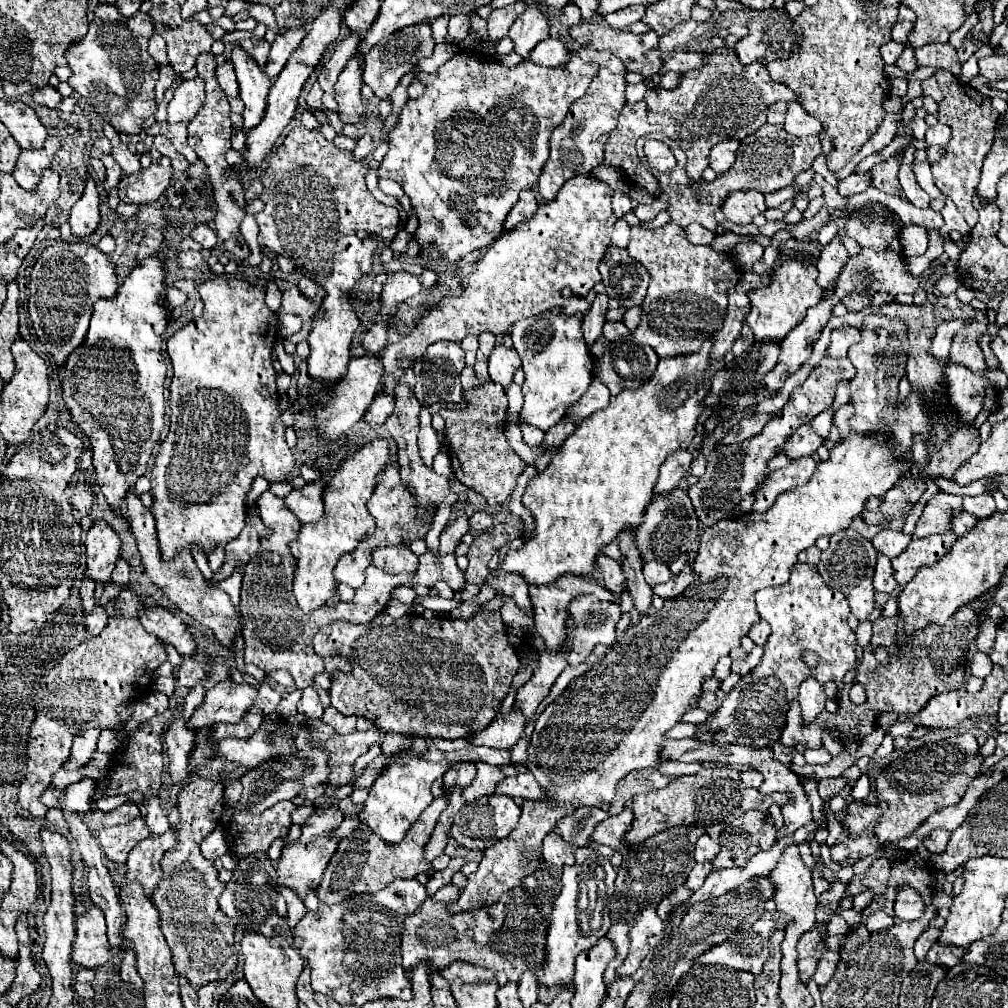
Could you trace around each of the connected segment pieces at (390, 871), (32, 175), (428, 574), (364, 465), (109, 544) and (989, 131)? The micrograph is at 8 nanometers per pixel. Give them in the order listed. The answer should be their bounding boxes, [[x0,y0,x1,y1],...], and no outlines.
[[318,795,446,903],[12,137,62,191],[408,551,464,591],[290,439,388,613],[86,521,120,583],[932,71,1000,227]]

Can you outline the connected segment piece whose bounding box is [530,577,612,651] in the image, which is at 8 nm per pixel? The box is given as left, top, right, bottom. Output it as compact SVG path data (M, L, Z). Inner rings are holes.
M560 577L558 581L554 581L554 585L546 585L546 587L530 587L530 599L532 599L532 605L534 605L534 623L536 623L536 631L544 637L548 649L558 649L564 639L566 639L566 607L570 605L570 601L578 595L584 595L584 593L592 593L596 595L598 599L612 599L610 591L604 589L600 583L588 579L588 577Z

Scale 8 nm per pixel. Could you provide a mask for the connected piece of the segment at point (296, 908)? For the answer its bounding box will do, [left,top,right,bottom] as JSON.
[280,887,307,933]

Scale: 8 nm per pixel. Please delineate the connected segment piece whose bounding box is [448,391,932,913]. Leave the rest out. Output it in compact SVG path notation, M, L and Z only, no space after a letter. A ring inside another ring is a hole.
M912 391L906 403L898 401L896 413L898 417L892 425L892 437L862 437L858 433L850 433L844 443L830 449L828 461L818 463L814 475L806 485L782 493L776 499L776 505L766 513L744 513L738 519L722 519L718 521L718 525L702 531L698 555L694 557L692 565L698 573L698 579L680 597L664 601L664 607L660 611L648 613L636 625L620 633L616 645L612 645L606 657L592 665L586 675L576 677L536 721L526 765L548 793L548 799L522 803L522 815L516 829L504 841L498 841L482 851L478 871L468 877L468 885L460 891L458 901L448 907L450 913L484 909L498 903L502 893L520 887L524 877L534 873L534 869L542 861L542 841L548 833L558 831L558 819L572 815L580 807L612 805L616 783L620 779L624 779L632 771L656 765L658 751L666 741L664 733L672 729L686 711L698 705L702 681L712 677L718 659L738 647L742 637L748 635L750 627L760 621L754 603L756 591L786 583L790 577L790 567L796 563L796 555L800 551L812 547L820 535L830 537L846 529L852 519L864 511L868 497L882 497L888 489L894 487L902 473L912 467L912 435L920 433L928 437L928 421L932 411L928 411L928 403L922 399L922 393Z

